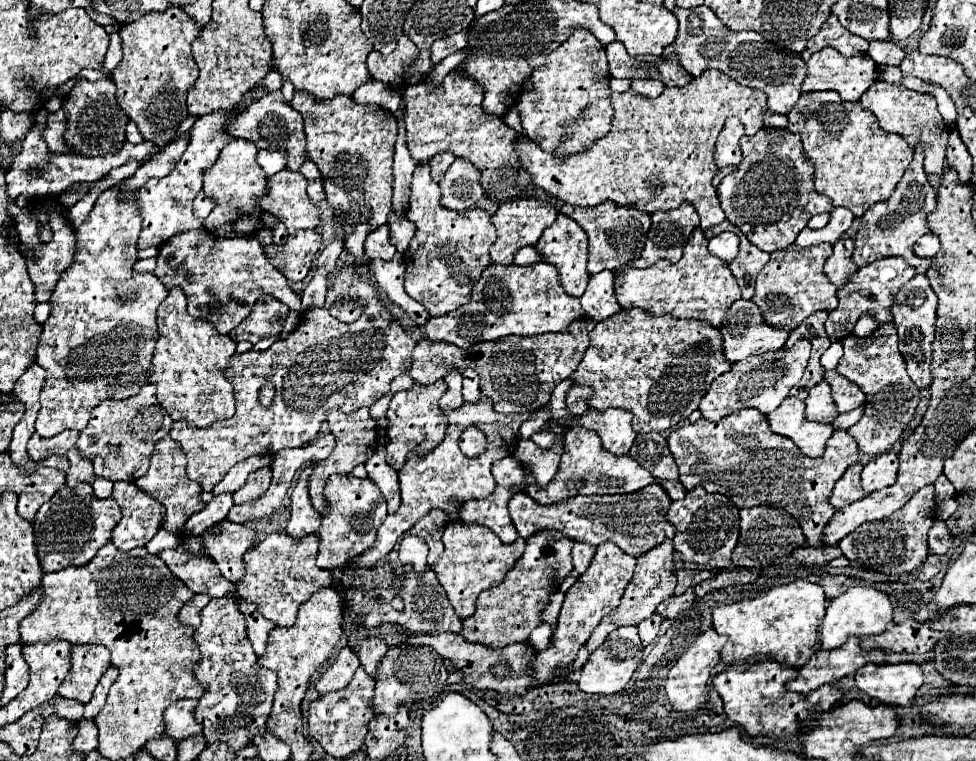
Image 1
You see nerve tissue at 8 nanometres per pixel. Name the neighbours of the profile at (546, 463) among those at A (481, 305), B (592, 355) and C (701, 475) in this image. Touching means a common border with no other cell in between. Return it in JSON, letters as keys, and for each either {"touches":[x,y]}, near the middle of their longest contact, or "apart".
{"A":"apart","B":"apart","C":"apart"}

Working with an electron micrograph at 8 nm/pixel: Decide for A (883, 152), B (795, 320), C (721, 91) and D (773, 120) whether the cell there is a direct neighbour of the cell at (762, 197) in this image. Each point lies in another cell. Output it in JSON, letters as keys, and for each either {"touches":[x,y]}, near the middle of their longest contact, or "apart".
{"A":{"touches":[813,165]},"B":{"touches":[781,249]},"C":{"touches":[719,204]},"D":{"touches":[775,127]}}

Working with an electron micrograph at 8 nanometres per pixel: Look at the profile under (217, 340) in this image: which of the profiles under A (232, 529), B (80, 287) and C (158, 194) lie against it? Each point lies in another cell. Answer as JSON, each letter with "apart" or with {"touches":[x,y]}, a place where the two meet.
{"A":"apart","B":{"touches":[157,333]},"C":"apart"}

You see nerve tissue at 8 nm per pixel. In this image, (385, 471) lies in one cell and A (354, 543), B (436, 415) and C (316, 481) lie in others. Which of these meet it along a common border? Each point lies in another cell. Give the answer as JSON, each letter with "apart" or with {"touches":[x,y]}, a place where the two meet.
{"A":{"touches":[381,493]},"B":{"touches":[387,461]},"C":{"touches":[373,452]}}

